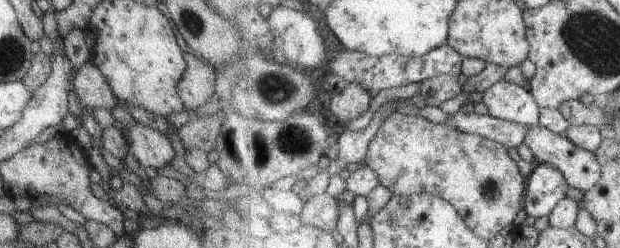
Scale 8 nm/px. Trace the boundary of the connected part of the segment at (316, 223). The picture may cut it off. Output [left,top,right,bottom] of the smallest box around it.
[301,192,340,232]

